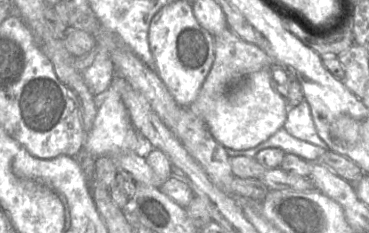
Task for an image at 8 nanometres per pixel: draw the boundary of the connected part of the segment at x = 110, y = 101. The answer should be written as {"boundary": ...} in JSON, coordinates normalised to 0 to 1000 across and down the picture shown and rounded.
{"boundary":[[[301,365],[279,399],[257,408],[257,442],[260,506],[247,562],[233,584],[228,635],[257,674],[287,661],[301,674],[336,652],[366,652],[396,674],[409,627],[363,545],[322,391]]]}

